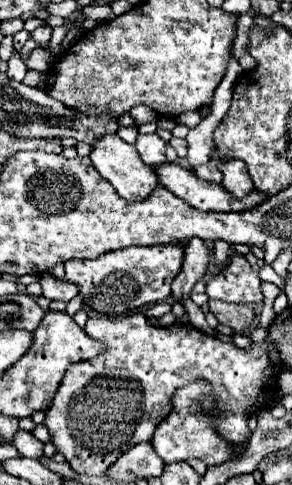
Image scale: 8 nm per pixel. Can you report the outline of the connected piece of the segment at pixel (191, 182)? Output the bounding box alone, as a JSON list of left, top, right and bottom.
[155,162,265,212]

